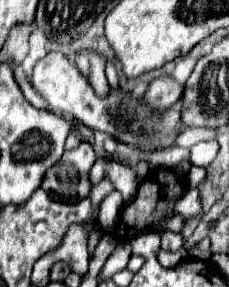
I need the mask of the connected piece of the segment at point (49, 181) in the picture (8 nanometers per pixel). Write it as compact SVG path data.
M81 141L81 145L65 153L43 179L43 189L51 195L59 195L63 201L79 201L89 195L89 169L97 155L93 145Z

